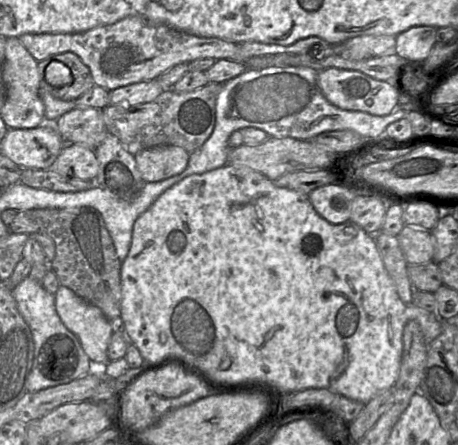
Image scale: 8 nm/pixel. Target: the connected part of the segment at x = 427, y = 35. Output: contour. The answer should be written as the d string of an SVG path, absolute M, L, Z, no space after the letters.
M415 26L396 35L396 54L407 59L413 65L424 61L436 43L437 28Z

